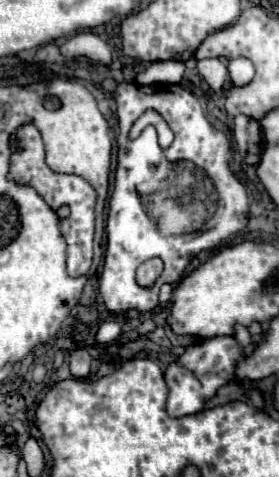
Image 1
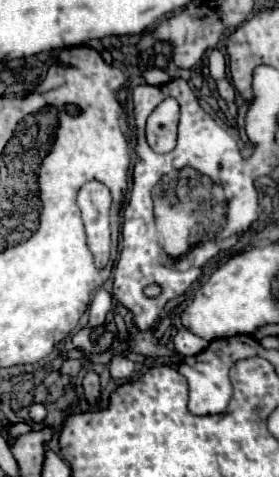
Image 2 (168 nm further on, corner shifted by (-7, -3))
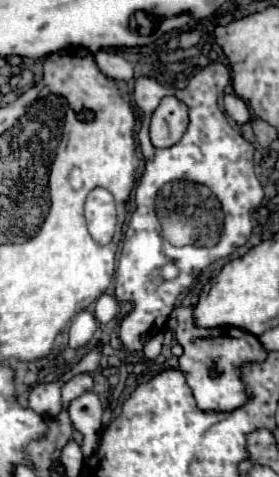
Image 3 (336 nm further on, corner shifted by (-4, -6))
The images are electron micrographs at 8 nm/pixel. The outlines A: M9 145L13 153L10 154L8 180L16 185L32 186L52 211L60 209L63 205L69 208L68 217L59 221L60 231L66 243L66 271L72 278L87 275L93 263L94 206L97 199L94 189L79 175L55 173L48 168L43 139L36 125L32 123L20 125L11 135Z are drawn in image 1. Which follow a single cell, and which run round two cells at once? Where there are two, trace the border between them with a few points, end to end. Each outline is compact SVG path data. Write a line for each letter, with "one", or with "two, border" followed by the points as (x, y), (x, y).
A: one

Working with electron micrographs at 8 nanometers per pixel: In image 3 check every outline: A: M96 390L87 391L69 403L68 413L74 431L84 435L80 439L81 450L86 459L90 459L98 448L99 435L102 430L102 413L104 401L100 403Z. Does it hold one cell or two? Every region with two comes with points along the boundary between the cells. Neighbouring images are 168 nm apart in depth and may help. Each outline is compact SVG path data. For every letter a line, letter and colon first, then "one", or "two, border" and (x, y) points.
A: one

